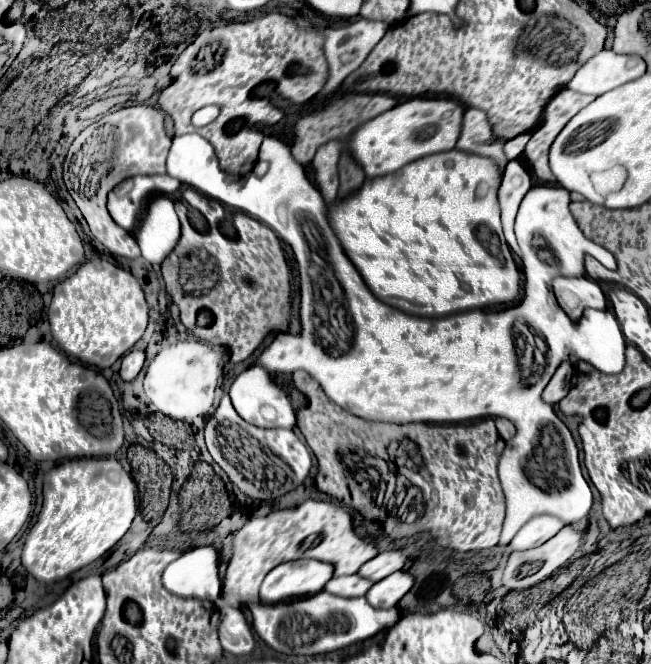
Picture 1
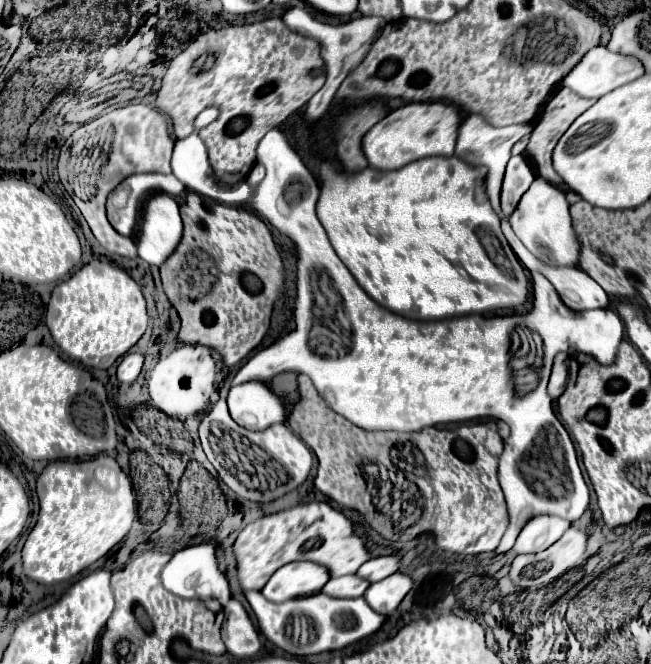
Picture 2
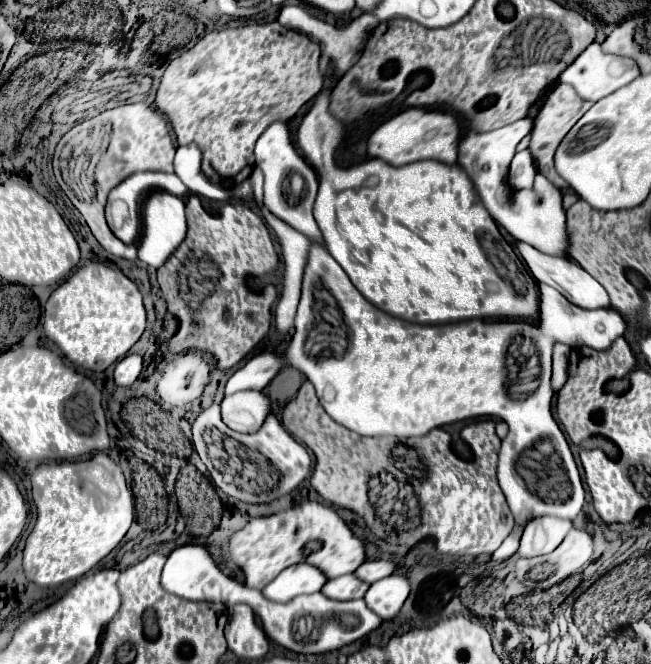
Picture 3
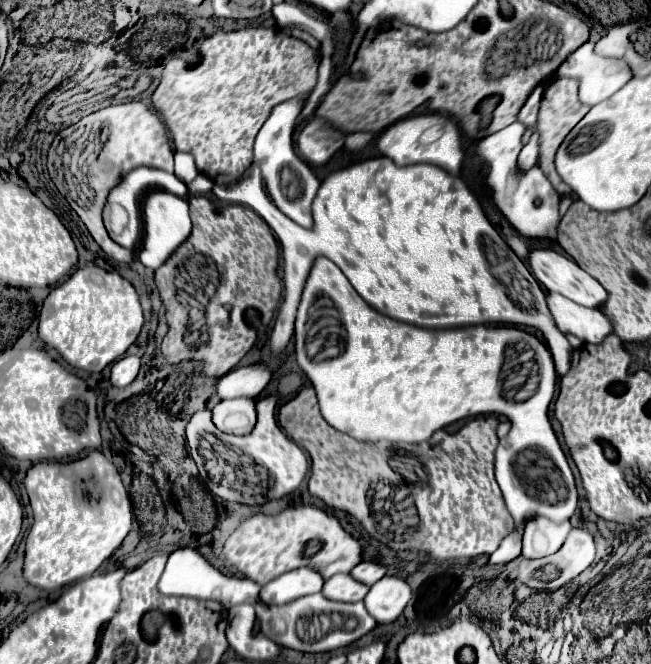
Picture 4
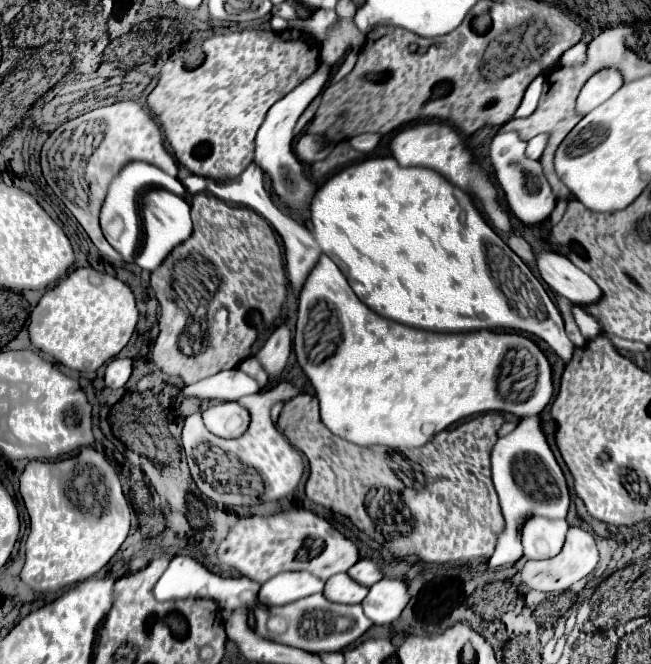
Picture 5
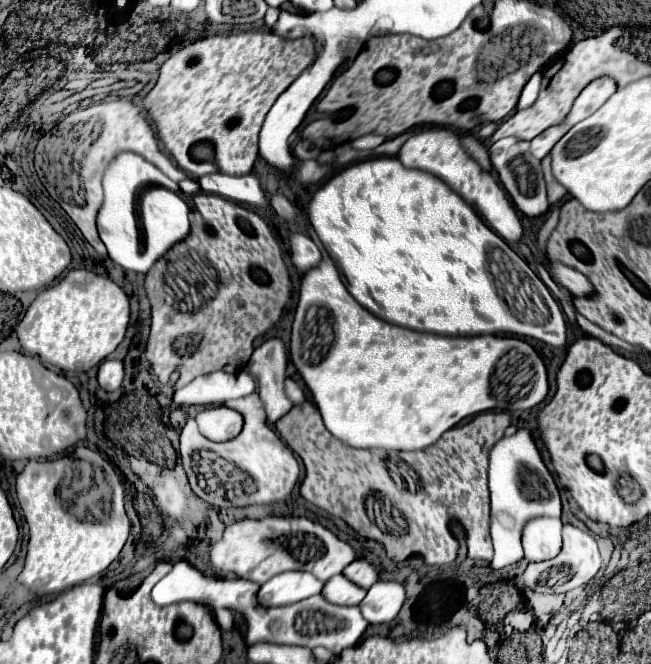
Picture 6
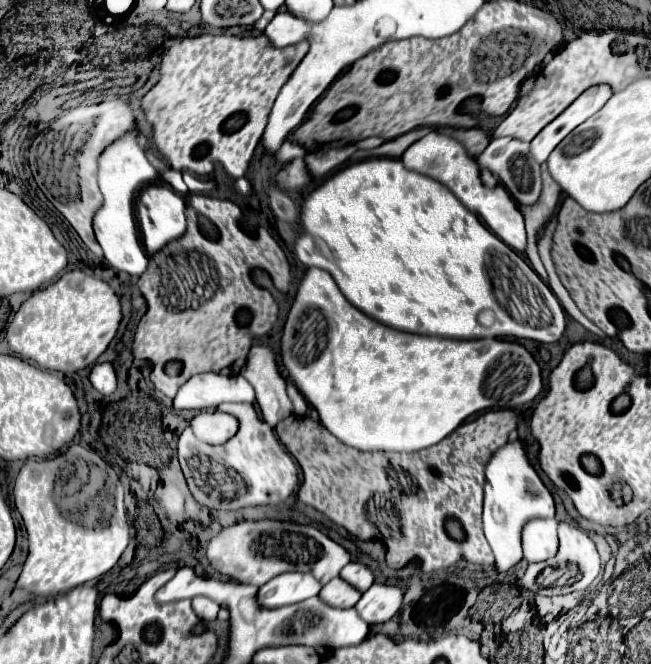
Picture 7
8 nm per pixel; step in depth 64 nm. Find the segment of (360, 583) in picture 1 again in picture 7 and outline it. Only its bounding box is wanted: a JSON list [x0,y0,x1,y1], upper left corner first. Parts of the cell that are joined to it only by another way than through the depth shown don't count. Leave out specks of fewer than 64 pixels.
[320,576,362,608]

